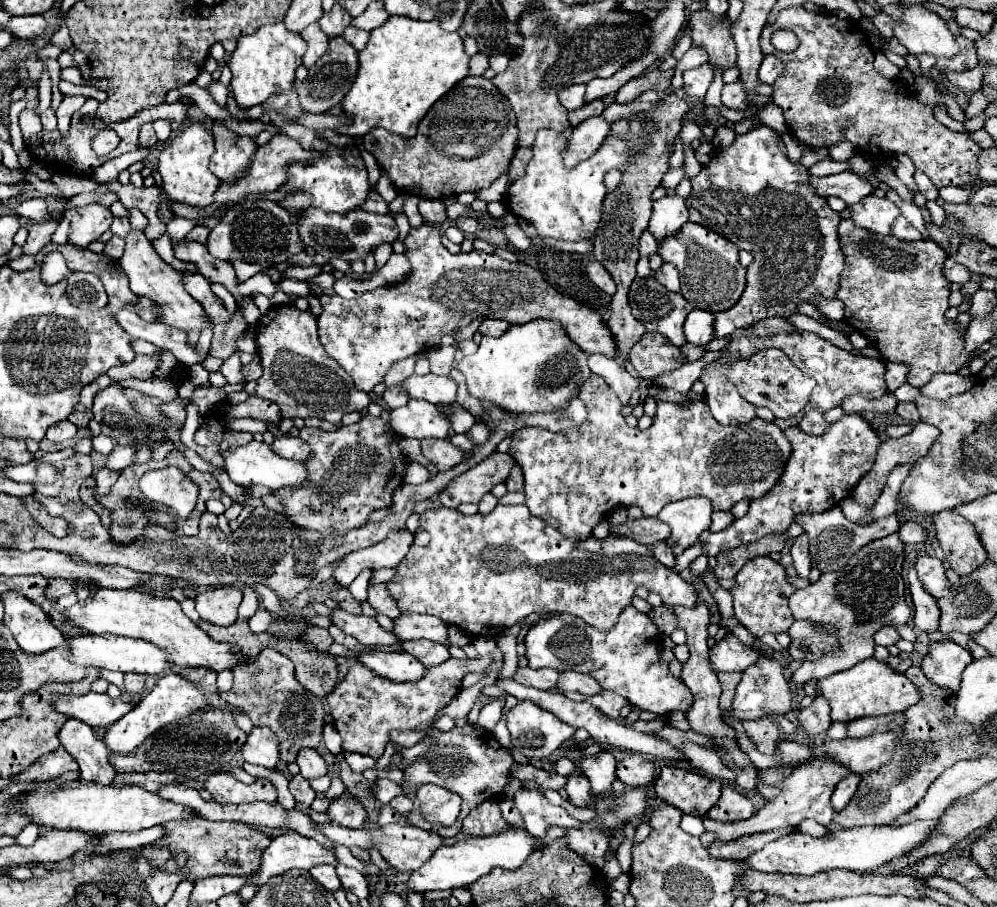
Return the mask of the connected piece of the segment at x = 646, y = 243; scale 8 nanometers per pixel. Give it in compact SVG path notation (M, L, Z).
M643 232L641 234L639 252L641 252L641 256L647 256L647 258L651 258L653 254L657 254L657 240L649 232Z

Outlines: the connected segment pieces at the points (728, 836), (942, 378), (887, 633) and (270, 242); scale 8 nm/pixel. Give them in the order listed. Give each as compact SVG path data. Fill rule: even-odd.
M815 758L813 762L807 762L803 766L797 766L795 770L791 770L791 774L785 780L785 786L777 788L777 796L771 798L763 808L759 808L753 818L749 820L741 820L741 822L717 822L707 818L705 820L705 828L717 832L719 840L735 840L741 836L749 836L749 834L757 834L757 832L769 832L769 830L777 830L777 828L789 828L789 826L797 826L801 820L815 820L823 826L829 826L833 820L833 806L831 806L831 794L835 790L835 784L849 776L849 770L845 766L837 766L837 762L825 760L825 758Z
M935 374L935 378L921 388L921 392L929 398L945 400L969 390L973 384L975 380L971 376L963 378L961 374Z
M885 626L875 634L875 642L881 646L891 646L899 640L899 632L893 626Z
M257 198L245 200L227 210L221 222L211 230L207 250L219 260L241 260L269 268L285 262L291 254L303 252L305 244L299 240L297 226L285 208L281 208L277 202Z

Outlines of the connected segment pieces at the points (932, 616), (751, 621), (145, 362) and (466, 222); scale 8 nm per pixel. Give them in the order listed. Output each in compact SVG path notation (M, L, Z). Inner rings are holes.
M915 568L909 570L909 590L913 596L913 606L915 606L915 626L923 632L937 632L937 622L941 616L941 610L937 606L937 600L921 586Z
M759 556L749 560L739 574L735 576L735 586L731 588L733 594L733 606L735 606L735 618L757 638L763 634L779 634L787 632L793 624L793 614L789 612L787 598L795 592L795 586L789 584L785 568L775 562L769 556Z
M159 354L149 358L149 356L137 356L133 362L129 364L123 364L123 366L117 366L117 368L111 368L107 372L107 376L111 380L121 380L121 378L151 378L155 368L157 368L157 362L159 362Z
M461 216L461 218L455 220L455 224L457 224L457 228L463 230L467 236L471 236L471 234L477 232L477 220L471 218L471 216Z

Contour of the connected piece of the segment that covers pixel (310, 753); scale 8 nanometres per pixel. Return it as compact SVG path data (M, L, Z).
M303 748L299 754L297 754L297 764L301 768L301 776L305 780L313 780L313 778L319 778L319 776L325 776L329 772L325 760L321 758L321 754L317 750L309 750L309 748Z

